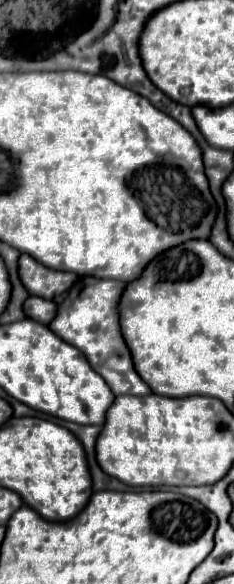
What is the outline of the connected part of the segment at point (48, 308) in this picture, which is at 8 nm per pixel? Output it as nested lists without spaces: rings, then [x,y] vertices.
[[[28,297],[24,301],[24,315],[32,321],[40,321],[42,325],[48,325],[52,321],[52,315],[56,313],[56,305],[52,301],[44,301],[40,297]]]

